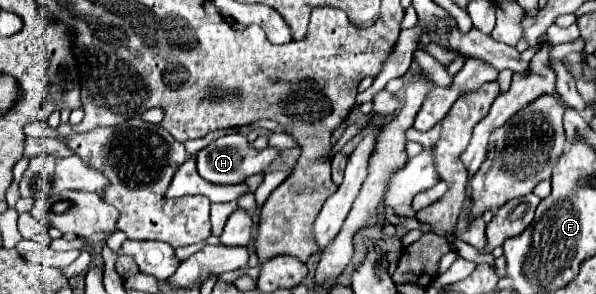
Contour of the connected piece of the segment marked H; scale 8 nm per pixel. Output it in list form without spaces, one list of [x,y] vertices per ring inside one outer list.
[[[239,134],[221,136],[219,140],[211,142],[197,154],[197,172],[201,174],[203,180],[207,180],[211,184],[241,184],[241,182],[245,182],[247,176],[267,170],[269,164],[277,158],[277,154],[279,154],[277,148],[265,148],[261,152],[257,152],[253,148],[253,156],[251,156],[251,144],[247,142],[247,138],[243,138]]]

